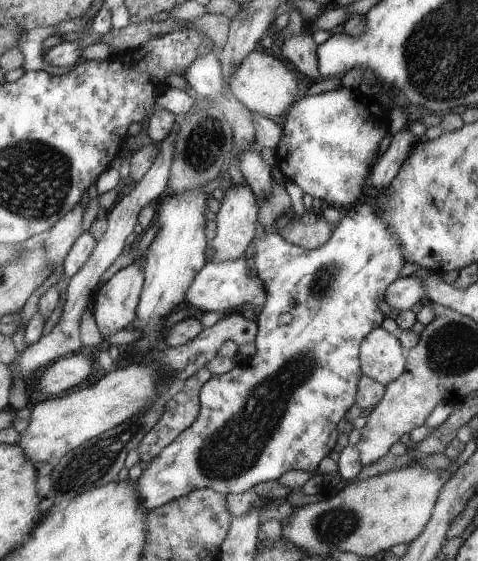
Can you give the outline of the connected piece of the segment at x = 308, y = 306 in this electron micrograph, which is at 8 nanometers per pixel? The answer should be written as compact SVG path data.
M378 193L369 196L366 202L348 208L345 217L334 229L330 240L320 248L306 249L296 246L274 229L265 230L261 237L254 238L256 255L250 259L250 265L256 270L257 277L264 283L267 292L265 305L257 310L255 319L257 322L256 354L249 360L239 362L230 372L212 375L212 378L200 391L200 410L196 420L182 434L179 434L171 445L166 446L156 458L153 458L152 464L139 477L137 487L141 494L141 503L147 512L174 499L186 496L196 489L215 490L225 495L240 494L260 482L278 480L290 471L316 472L320 461L328 456L328 452L332 452L332 448L336 446L336 438L338 438L338 424L342 422L350 408L357 404L358 386L364 374L360 363L362 342L376 329L376 326L380 327L380 324L384 322L384 314L378 308L380 306L378 302L384 300L387 289L396 281L396 278L400 278L400 272L402 272L407 259L401 240L389 229L387 222L377 211L376 196Z

